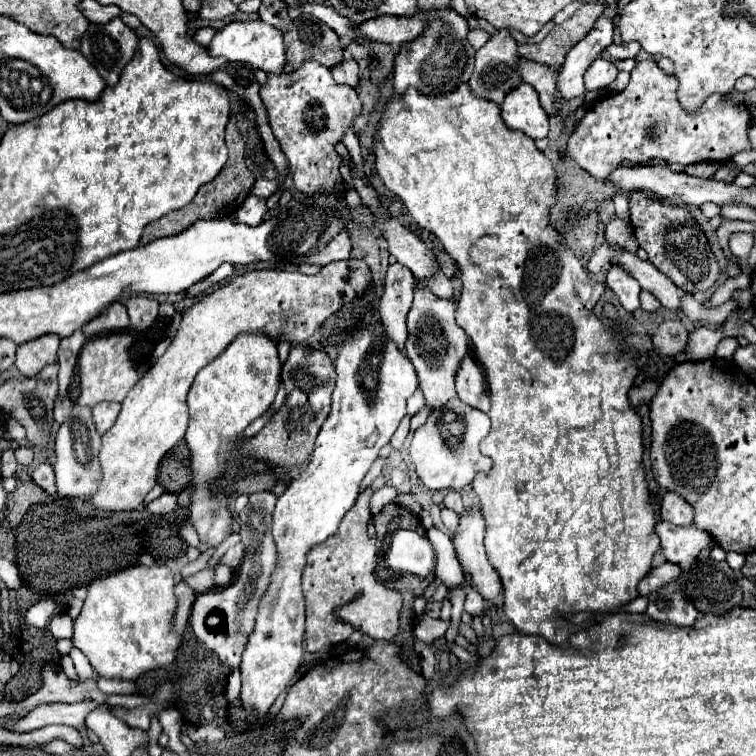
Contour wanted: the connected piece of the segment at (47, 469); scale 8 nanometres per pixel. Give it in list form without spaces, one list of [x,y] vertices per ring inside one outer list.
[[[48,462],[40,464],[40,466],[32,472],[32,480],[34,480],[42,490],[46,490],[48,494],[54,494],[54,492],[56,492],[56,480],[54,480],[54,468],[52,468],[52,464],[48,464]]]

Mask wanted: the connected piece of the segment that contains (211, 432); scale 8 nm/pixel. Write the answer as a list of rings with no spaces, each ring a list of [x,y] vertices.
[[[242,332],[216,360],[204,366],[190,392],[188,392],[188,412],[190,424],[186,432],[186,442],[192,454],[192,474],[194,474],[194,494],[190,510],[190,522],[198,530],[202,542],[216,548],[230,534],[232,514],[228,510],[228,498],[218,488],[216,480],[220,478],[226,464],[236,452],[236,442],[244,428],[262,416],[276,398],[280,388],[280,358],[278,344],[262,334]]]

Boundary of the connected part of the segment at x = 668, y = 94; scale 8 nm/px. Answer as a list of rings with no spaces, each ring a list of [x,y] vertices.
[[[640,60],[632,70],[632,78],[628,86],[622,92],[608,94],[598,104],[588,108],[586,116],[580,120],[580,124],[576,126],[576,130],[568,140],[568,154],[580,164],[580,168],[584,168],[596,180],[606,182],[618,166],[626,166],[626,164],[644,166],[654,158],[662,158],[668,164],[672,162],[698,164],[706,160],[726,162],[734,154],[752,148],[746,136],[746,130],[750,126],[750,114],[744,104],[734,104],[726,94],[724,96],[712,94],[698,110],[686,112],[680,106],[676,92],[678,92],[678,80],[674,76],[662,72],[654,60]]]

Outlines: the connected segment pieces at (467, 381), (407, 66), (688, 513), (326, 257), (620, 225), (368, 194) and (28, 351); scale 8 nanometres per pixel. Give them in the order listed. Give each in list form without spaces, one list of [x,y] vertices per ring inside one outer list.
[[[466,356],[466,360],[462,362],[462,368],[458,370],[456,388],[458,388],[458,396],[464,404],[478,408],[482,412],[490,410],[490,398],[488,398],[484,374],[470,356]]]
[[[432,12],[430,16],[424,16],[428,20],[428,30],[414,42],[402,44],[396,64],[394,64],[394,90],[396,94],[404,94],[408,86],[414,86],[418,92],[426,96],[440,96],[454,92],[458,84],[464,84],[470,80],[474,70],[474,48],[466,40],[468,24],[466,20],[454,12]]]
[[[674,492],[664,494],[660,514],[662,514],[662,520],[672,522],[676,526],[690,526],[694,522],[694,512],[690,504],[686,504],[686,500],[682,500],[682,496]]]
[[[342,230],[336,238],[332,238],[322,250],[306,256],[306,264],[328,264],[328,262],[334,262],[334,260],[342,260],[342,258],[348,258],[352,250],[352,240],[350,240],[350,234],[346,230]]]
[[[614,214],[614,216],[608,220],[608,224],[606,224],[606,236],[608,236],[612,242],[624,246],[626,250],[630,250],[630,248],[634,250],[634,246],[636,246],[634,234],[630,232],[630,224],[628,224],[626,220],[618,218],[616,214]]]
[[[352,166],[352,178],[354,178],[354,186],[356,186],[356,190],[358,190],[358,194],[360,194],[360,198],[362,198],[362,204],[366,206],[366,208],[370,208],[370,212],[374,214],[374,224],[376,224],[376,230],[378,232],[382,232],[382,236],[388,240],[388,252],[390,254],[394,254],[396,258],[398,258],[398,262],[402,262],[402,264],[406,264],[412,272],[414,272],[414,276],[418,278],[418,280],[426,280],[426,278],[430,278],[430,276],[434,276],[438,270],[440,270],[440,264],[438,264],[438,260],[436,260],[436,256],[432,254],[432,250],[416,236],[416,234],[412,234],[412,232],[408,232],[396,218],[392,218],[388,212],[386,212],[386,208],[384,208],[384,204],[382,202],[378,202],[378,192],[372,188],[372,186],[366,186],[366,182],[364,180],[360,180],[358,176],[356,176],[356,172],[354,172],[354,166]]]
[[[46,334],[40,340],[20,344],[16,350],[16,368],[26,378],[36,376],[46,364],[58,360],[58,346],[60,338],[54,334]]]

